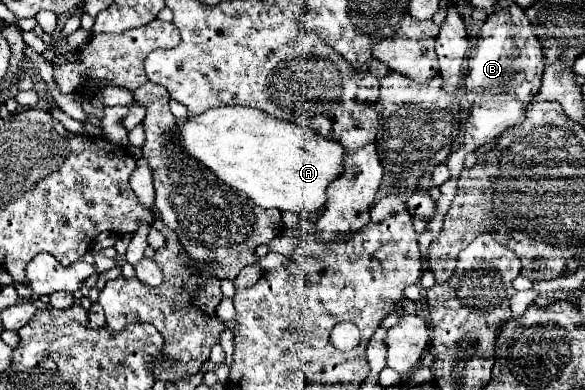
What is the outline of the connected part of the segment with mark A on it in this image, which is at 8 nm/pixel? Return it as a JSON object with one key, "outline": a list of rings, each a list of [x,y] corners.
{"outline":[[[222,106],[180,122],[178,142],[184,152],[214,170],[234,190],[250,196],[260,208],[312,214],[326,206],[326,190],[342,174],[344,148],[300,124],[274,120],[260,110]]]}

